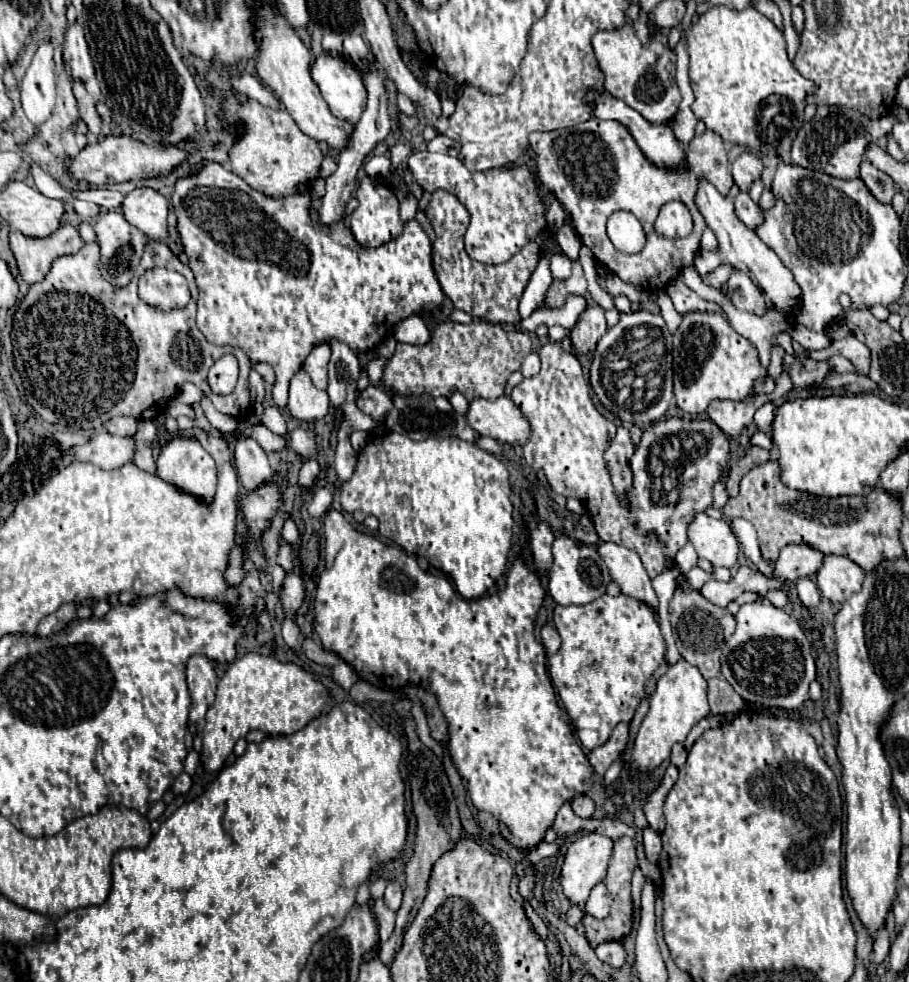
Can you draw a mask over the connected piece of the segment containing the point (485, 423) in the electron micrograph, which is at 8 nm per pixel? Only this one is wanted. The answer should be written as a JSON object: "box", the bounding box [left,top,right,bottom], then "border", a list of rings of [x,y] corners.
{"box":[466,395,530,447],"border":[[[502,395],[494,401],[470,401],[466,423],[480,435],[492,437],[498,443],[522,447],[530,439],[530,423],[522,417],[514,401],[510,401],[510,395]]]}

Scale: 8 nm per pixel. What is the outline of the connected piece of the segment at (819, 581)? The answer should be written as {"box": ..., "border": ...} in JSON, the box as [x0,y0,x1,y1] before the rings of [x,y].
{"box":[816,555,864,603],"border":[[[824,555],[822,567],[816,573],[816,585],[822,597],[832,603],[842,603],[846,597],[856,593],[862,587],[864,571],[854,565],[848,557]]]}

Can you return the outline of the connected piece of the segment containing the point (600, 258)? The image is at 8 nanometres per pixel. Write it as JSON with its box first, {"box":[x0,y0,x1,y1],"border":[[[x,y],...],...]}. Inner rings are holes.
{"box":[530,117,734,291],"border":[[[590,117],[586,123],[570,129],[532,133],[530,147],[536,153],[540,183],[546,185],[556,195],[560,205],[570,211],[574,229],[578,231],[582,243],[594,253],[596,261],[616,273],[622,281],[646,291],[668,287],[684,267],[694,265],[694,257],[700,251],[700,237],[706,229],[706,221],[694,203],[698,183],[706,179],[722,195],[728,195],[734,185],[722,137],[714,131],[706,131],[690,141],[684,153],[684,163],[678,169],[650,163],[622,123],[600,121],[596,117]],[[668,201],[682,201],[694,217],[694,231],[686,239],[664,239],[654,231],[654,219],[658,217],[660,207]],[[614,211],[634,213],[634,217],[642,223],[646,231],[646,245],[640,253],[622,253],[608,239],[606,221]]]}

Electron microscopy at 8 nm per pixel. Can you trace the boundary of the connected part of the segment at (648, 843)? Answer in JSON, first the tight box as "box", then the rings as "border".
{"box":[642,827,662,863],"border":[[[650,827],[642,831],[644,833],[644,849],[646,849],[646,857],[648,861],[658,863],[660,851],[662,851],[662,843],[660,843],[660,835],[656,831],[652,831]]]}

